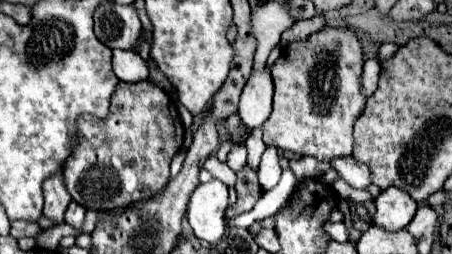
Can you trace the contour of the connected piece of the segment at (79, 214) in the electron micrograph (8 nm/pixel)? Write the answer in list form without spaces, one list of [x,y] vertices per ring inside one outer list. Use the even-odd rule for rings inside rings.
[[[70,202],[68,210],[66,210],[66,224],[70,224],[76,230],[80,230],[82,224],[84,224],[84,214],[86,214],[84,206],[80,206],[76,202]]]

